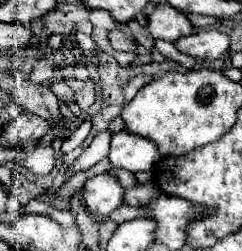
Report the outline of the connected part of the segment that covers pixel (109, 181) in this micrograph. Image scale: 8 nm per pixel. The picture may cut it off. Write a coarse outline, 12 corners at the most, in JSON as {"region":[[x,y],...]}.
{"region":[[110,173],[84,183],[92,213],[122,205],[124,187]]}

